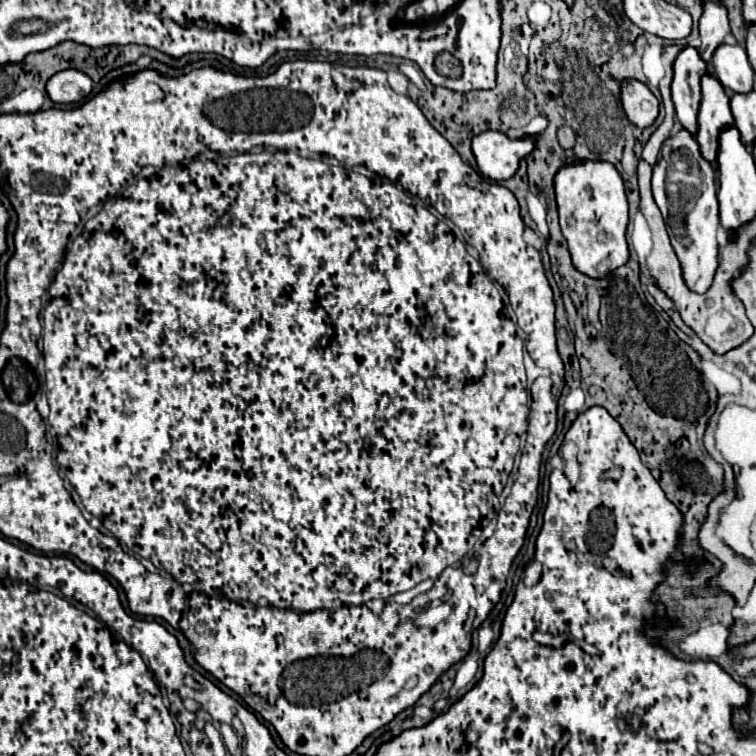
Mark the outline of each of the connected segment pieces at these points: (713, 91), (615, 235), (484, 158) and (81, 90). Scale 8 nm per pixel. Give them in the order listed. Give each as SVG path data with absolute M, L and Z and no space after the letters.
M702 77L702 103L698 113L698 135L696 141L700 145L702 157L716 165L716 153L720 143L720 129L734 127L734 119L730 113L730 103L724 93L724 87L716 77Z
M582 161L568 165L556 173L554 187L560 227L568 243L572 265L592 279L604 277L626 265L630 259L626 243L628 199L616 167L604 161Z
M486 131L474 137L472 151L476 155L480 173L490 181L510 179L518 171L522 157L530 155L534 141L508 139L498 131Z
M66 69L48 81L46 91L54 103L78 103L92 93L92 79L76 69Z

